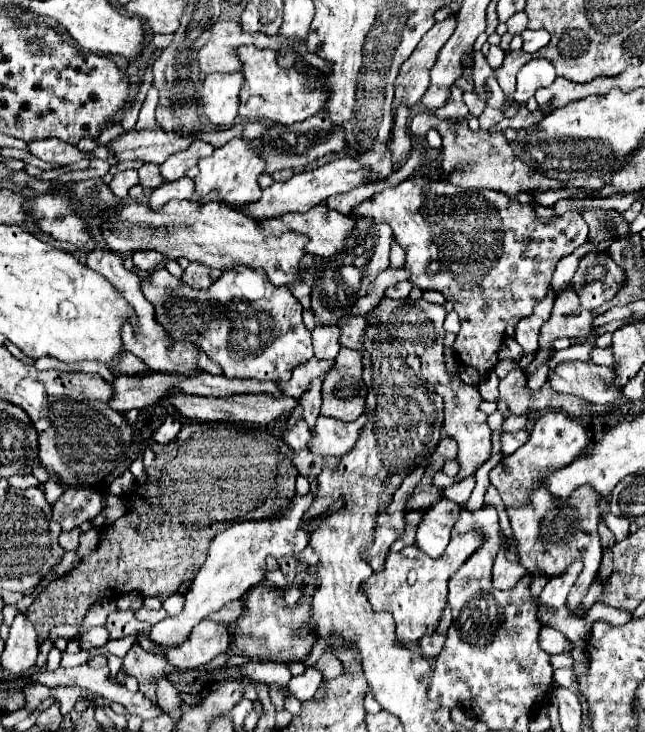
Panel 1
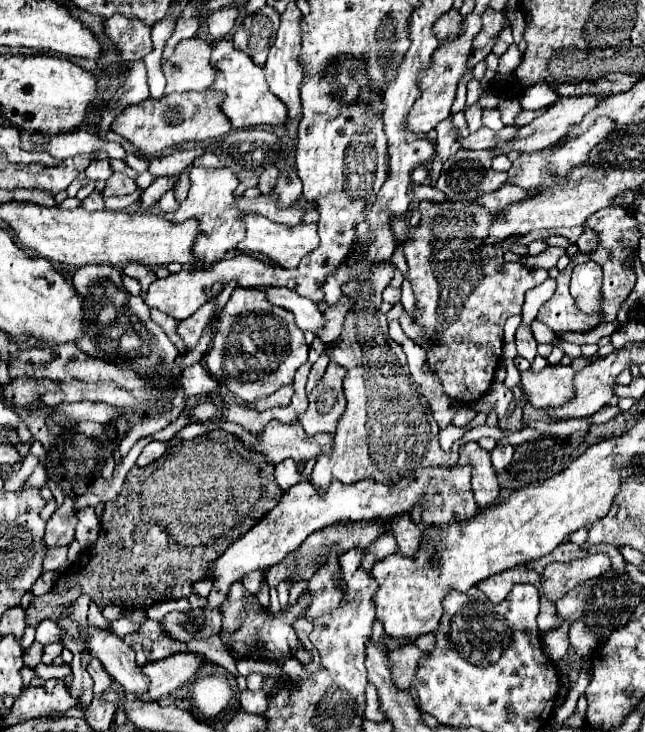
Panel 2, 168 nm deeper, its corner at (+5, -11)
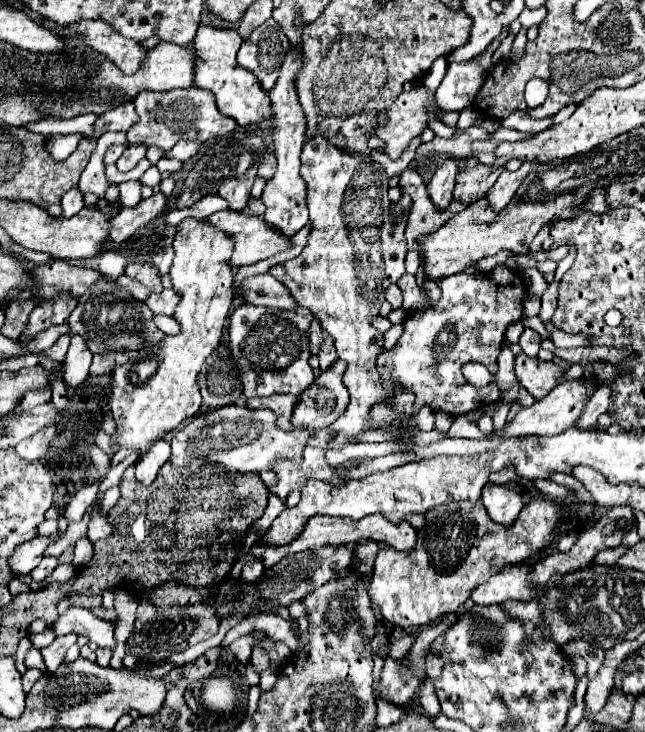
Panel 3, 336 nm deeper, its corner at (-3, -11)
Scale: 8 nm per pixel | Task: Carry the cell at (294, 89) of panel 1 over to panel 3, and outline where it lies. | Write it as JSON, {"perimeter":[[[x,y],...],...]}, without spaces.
{"perimeter":[[[198,24],[196,38],[190,42],[190,48],[196,54],[194,62],[194,86],[208,90],[216,96],[216,106],[224,116],[234,118],[240,126],[260,122],[264,118],[270,118],[270,98],[266,92],[262,92],[262,86],[258,84],[256,76],[252,72],[246,72],[236,62],[238,48],[242,44],[242,38],[236,30],[220,30],[214,26]]]}

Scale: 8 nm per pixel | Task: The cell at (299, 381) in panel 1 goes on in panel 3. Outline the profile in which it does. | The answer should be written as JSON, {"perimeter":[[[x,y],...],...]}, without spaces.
{"perimeter":[[[274,394],[274,396],[268,396],[268,398],[246,398],[244,404],[250,406],[250,408],[268,408],[268,410],[272,410],[276,414],[278,428],[292,428],[290,416],[292,416],[292,408],[296,404],[296,396]]]}

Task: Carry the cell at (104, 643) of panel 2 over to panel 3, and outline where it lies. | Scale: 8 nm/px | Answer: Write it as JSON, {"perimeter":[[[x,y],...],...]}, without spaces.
{"perimeter":[[[70,606],[64,614],[56,616],[50,624],[56,636],[62,636],[66,632],[78,632],[80,636],[88,636],[90,642],[98,644],[98,648],[110,648],[114,650],[114,628],[112,624],[104,622],[96,614],[92,614],[86,608]]]}

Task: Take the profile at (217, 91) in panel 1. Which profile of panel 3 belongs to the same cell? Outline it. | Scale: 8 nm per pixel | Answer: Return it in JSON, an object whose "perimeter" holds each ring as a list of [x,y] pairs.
{"perimeter":[[[200,88],[168,90],[168,92],[140,92],[134,98],[140,122],[126,134],[130,144],[156,144],[162,150],[172,150],[178,140],[198,140],[206,142],[216,136],[230,134],[236,128],[236,120],[222,116],[214,104],[214,96],[202,92]]]}

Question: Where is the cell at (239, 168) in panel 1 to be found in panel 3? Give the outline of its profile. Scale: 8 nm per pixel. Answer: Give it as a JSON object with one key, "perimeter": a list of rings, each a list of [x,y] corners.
{"perimeter":[[[184,220],[178,224],[170,280],[174,292],[180,296],[180,304],[174,312],[174,318],[180,324],[180,334],[164,336],[160,344],[150,348],[154,368],[150,368],[150,360],[138,362],[136,358],[114,368],[114,384],[108,400],[116,422],[116,432],[110,438],[114,446],[112,454],[122,448],[132,448],[144,456],[156,440],[162,440],[168,432],[180,426],[180,422],[198,414],[202,396],[196,378],[222,338],[234,298],[234,276],[228,264],[234,242],[228,238],[230,236],[222,236],[222,232],[210,228],[210,224],[202,220]]]}

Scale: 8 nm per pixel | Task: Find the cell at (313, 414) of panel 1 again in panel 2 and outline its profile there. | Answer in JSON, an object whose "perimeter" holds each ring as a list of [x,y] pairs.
{"perimeter":[[[322,356],[322,358],[312,366],[312,372],[310,372],[308,382],[306,382],[306,394],[310,394],[310,392],[318,386],[318,382],[320,382],[322,376],[324,376],[324,370],[326,370],[328,362],[330,362],[330,358],[328,358],[328,356]]]}

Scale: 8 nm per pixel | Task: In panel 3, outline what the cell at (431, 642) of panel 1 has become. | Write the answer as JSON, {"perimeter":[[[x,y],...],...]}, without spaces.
{"perimeter":[[[386,658],[384,668],[380,674],[380,682],[376,682],[378,696],[390,704],[406,704],[412,700],[416,688],[420,686],[420,680],[414,680],[406,668],[402,668],[402,660]]]}

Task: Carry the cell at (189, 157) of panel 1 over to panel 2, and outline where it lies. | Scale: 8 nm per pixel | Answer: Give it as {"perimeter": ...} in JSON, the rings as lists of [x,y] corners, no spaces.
{"perimeter":[[[162,176],[162,178],[156,178],[146,190],[144,190],[144,194],[142,194],[142,204],[146,206],[146,208],[150,208],[150,206],[154,206],[158,200],[160,200],[160,196],[162,194],[166,194],[168,190],[172,190],[174,188],[174,184],[178,182],[178,176]]]}

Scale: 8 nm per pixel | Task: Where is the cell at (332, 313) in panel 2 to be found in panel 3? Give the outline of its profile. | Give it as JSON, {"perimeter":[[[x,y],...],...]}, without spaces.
{"perimeter":[[[316,320],[310,322],[308,340],[310,340],[310,352],[312,352],[312,354],[318,354],[320,346],[322,346],[322,342],[324,342],[324,336],[322,336],[322,326],[320,326]]]}

